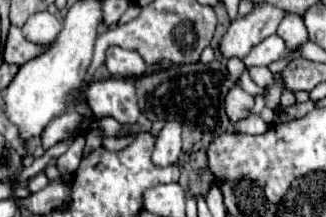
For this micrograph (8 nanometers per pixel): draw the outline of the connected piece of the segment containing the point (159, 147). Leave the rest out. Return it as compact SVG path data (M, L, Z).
M169 121L157 135L153 163L159 167L171 165L177 161L179 153L181 153L181 123Z

